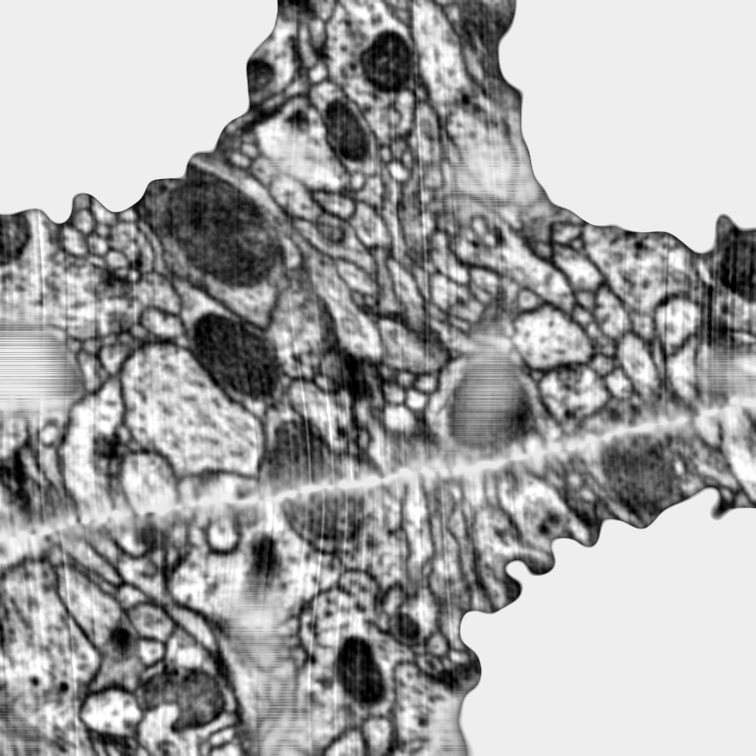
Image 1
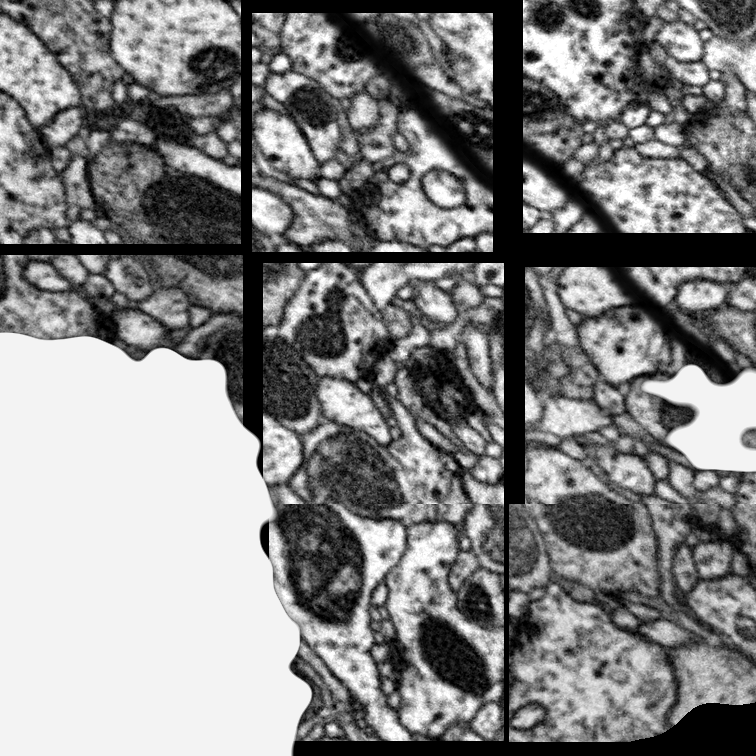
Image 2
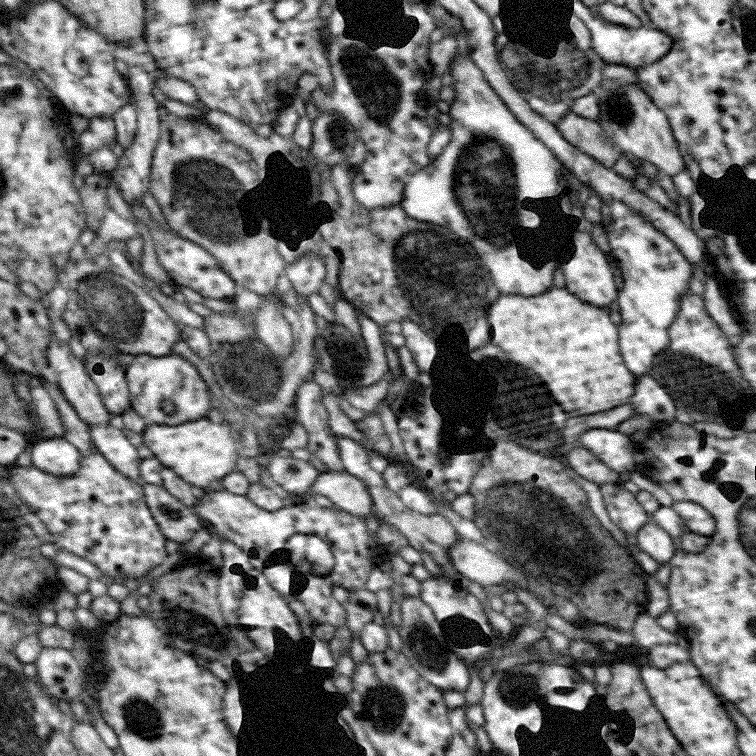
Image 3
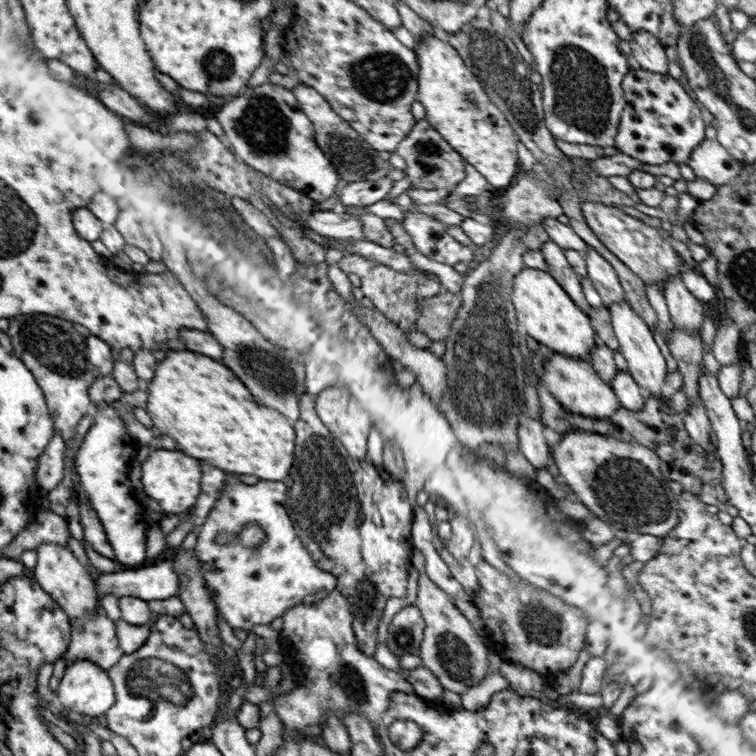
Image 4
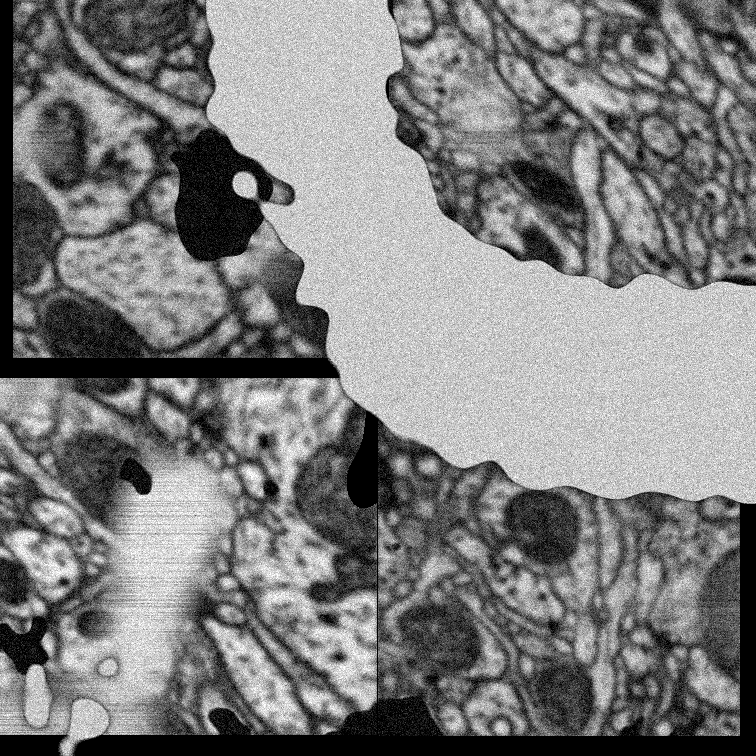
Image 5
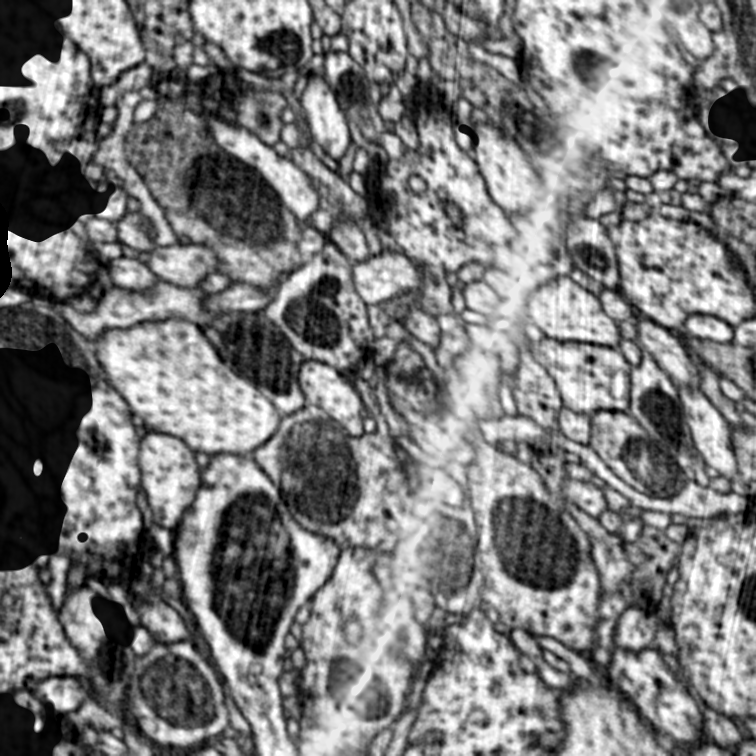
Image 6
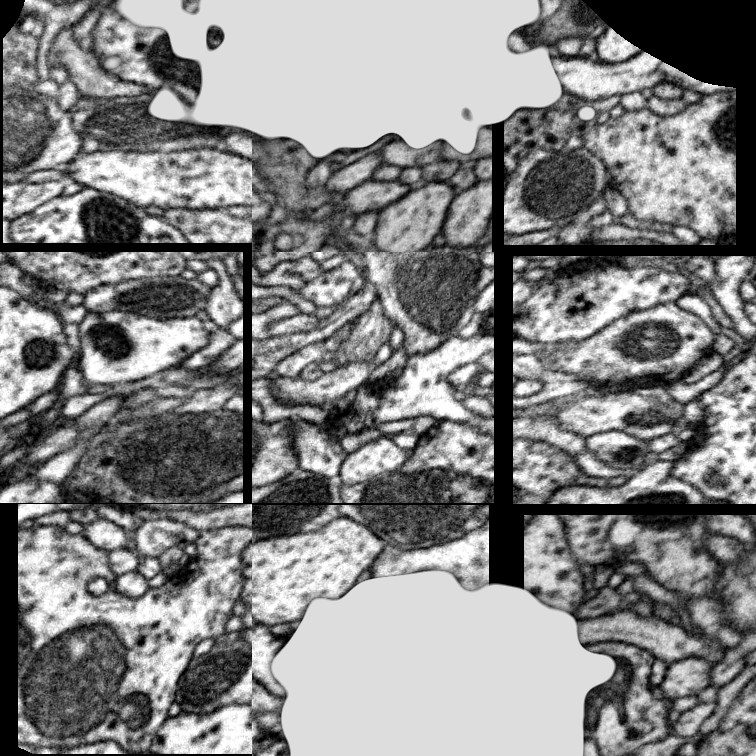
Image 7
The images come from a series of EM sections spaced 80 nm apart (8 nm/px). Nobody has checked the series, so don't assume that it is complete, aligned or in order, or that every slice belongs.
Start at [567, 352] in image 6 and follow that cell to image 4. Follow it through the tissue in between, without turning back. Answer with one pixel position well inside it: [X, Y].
[573, 384]

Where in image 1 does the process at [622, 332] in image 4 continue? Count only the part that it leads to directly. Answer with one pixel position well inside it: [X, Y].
[634, 353]

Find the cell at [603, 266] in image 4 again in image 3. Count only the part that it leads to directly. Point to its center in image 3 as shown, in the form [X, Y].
[114, 447]

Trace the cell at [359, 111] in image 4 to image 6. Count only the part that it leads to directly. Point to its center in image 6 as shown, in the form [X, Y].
[374, 27]

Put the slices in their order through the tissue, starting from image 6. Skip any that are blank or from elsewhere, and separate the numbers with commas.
6, 2, 3, 5, 1, 7, 4

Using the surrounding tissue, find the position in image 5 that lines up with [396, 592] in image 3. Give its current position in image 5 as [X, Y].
[748, 183]

